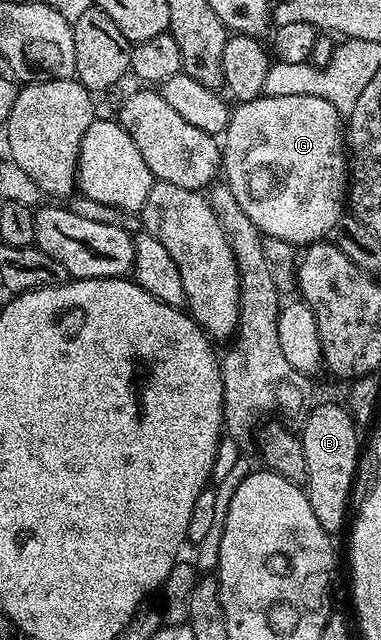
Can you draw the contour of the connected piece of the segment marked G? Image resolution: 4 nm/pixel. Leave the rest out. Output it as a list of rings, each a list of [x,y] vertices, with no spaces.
[[[262,94],[246,103],[237,103],[232,108],[229,124],[223,133],[223,179],[228,183],[231,193],[235,193],[235,201],[239,201],[243,213],[251,217],[251,221],[261,231],[262,236],[270,240],[278,239],[281,243],[294,243],[297,249],[322,242],[338,230],[347,211],[347,192],[351,179],[347,174],[347,135],[343,130],[343,117],[335,109],[335,105],[331,105],[331,101],[323,101],[323,97],[271,97]]]

